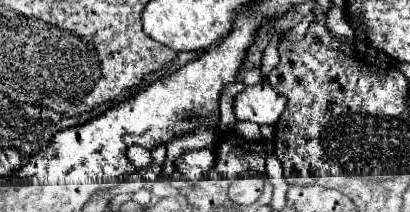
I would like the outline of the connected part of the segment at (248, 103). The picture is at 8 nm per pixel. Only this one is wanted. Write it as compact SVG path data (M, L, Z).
M267 82L247 88L235 96L233 112L239 122L255 122L259 126L275 124L285 110L285 96L279 96Z

